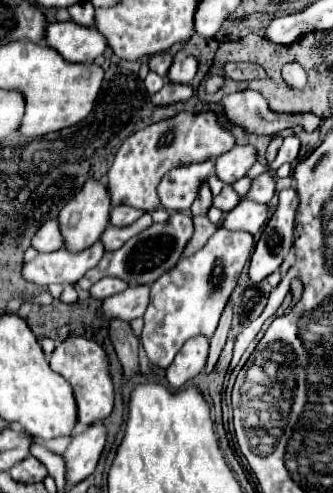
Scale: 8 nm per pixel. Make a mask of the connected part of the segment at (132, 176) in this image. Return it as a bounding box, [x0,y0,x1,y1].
[107,112,235,212]

